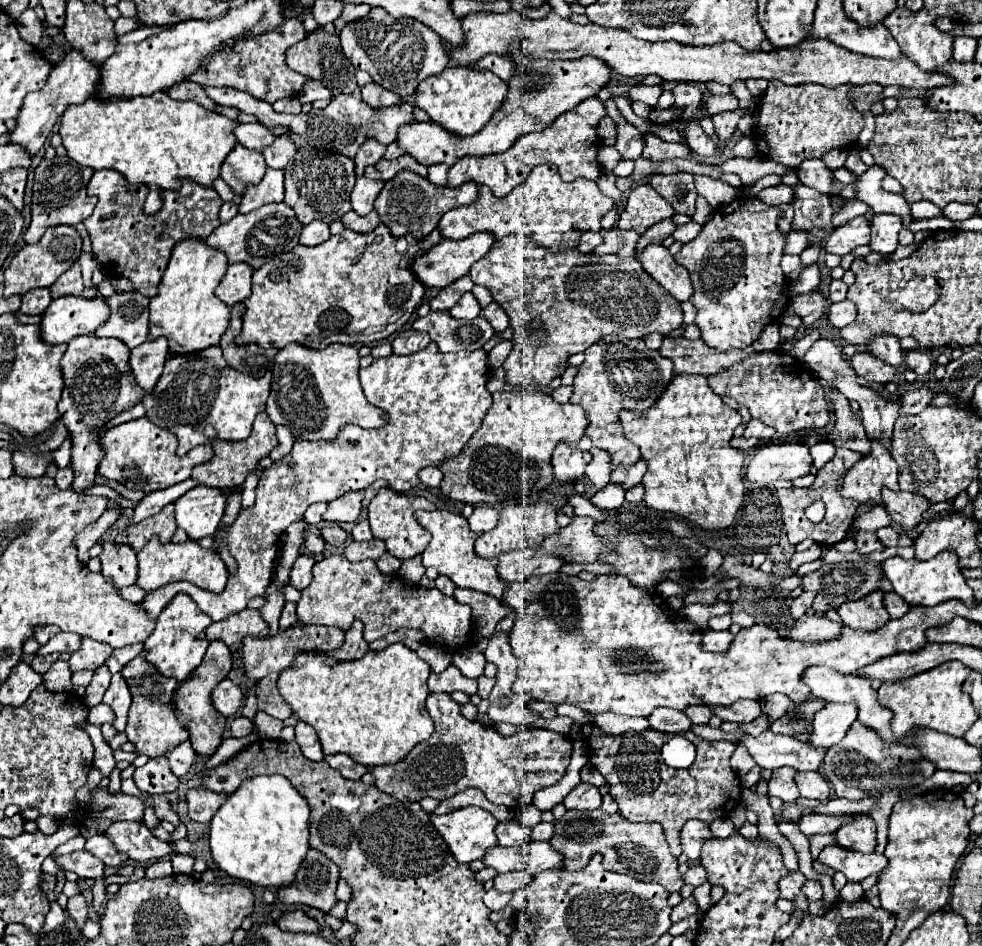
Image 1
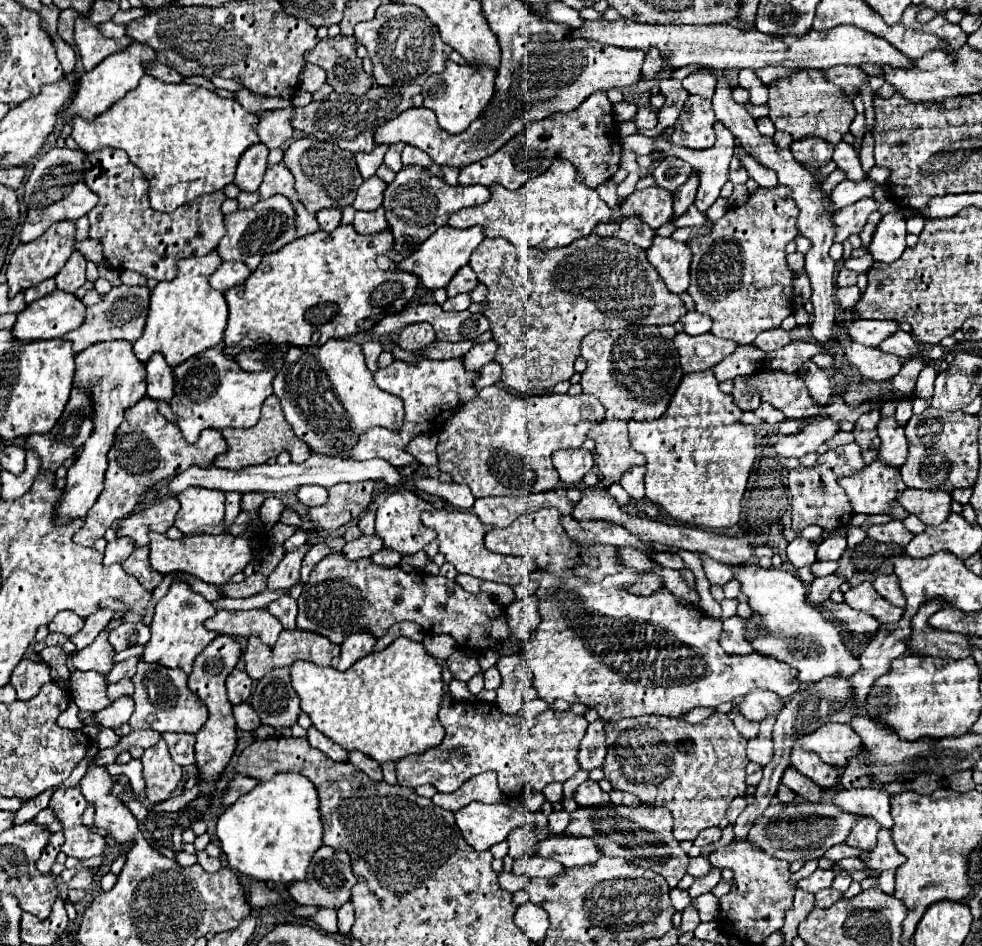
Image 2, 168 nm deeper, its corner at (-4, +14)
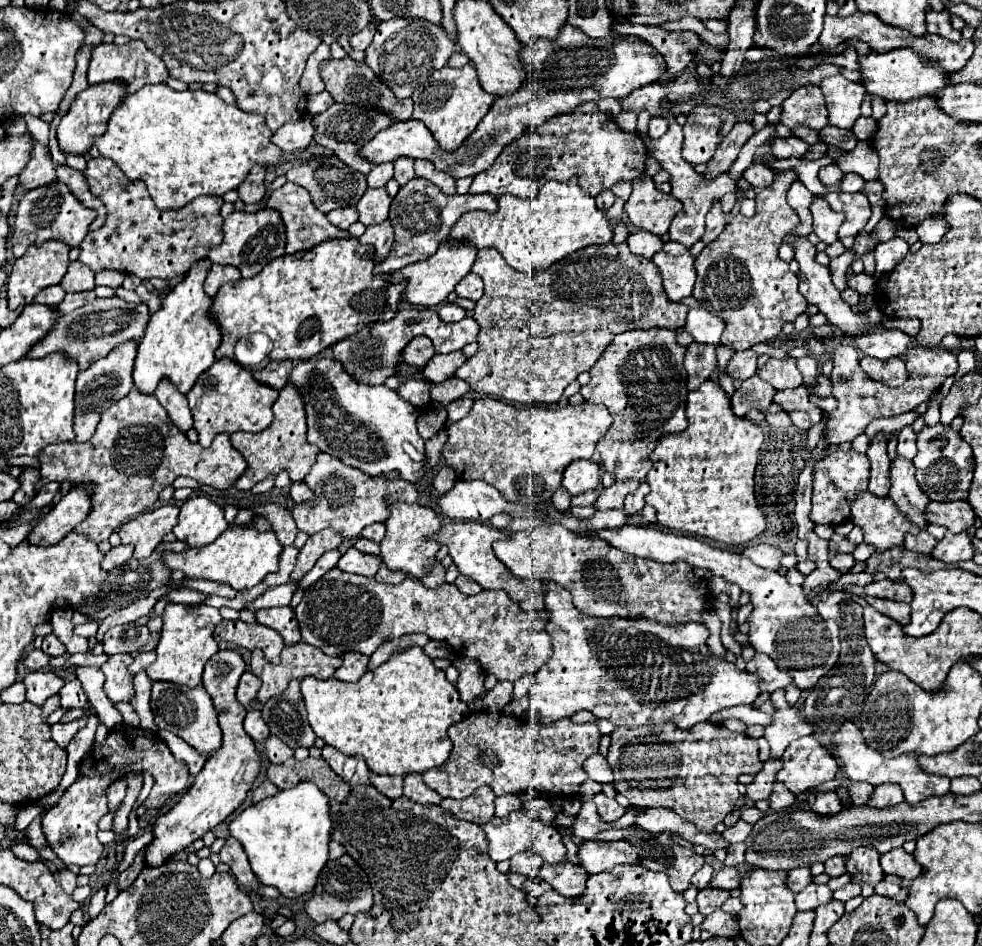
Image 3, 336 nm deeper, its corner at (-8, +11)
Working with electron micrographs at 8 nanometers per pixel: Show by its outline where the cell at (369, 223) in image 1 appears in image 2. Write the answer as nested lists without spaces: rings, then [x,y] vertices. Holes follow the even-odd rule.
[[[384,207],[376,211],[356,211],[356,219],[352,225],[358,233],[366,233],[366,235],[384,231],[388,227],[386,217],[384,217]]]

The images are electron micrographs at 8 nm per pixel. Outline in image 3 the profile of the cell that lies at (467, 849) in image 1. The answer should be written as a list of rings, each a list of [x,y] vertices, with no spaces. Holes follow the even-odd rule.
[[[516,810],[510,812],[506,818],[492,818],[488,824],[482,826],[488,840],[490,840],[490,858],[494,862],[500,860],[510,860],[514,854],[518,852],[534,852],[538,856],[544,858],[544,862],[548,864],[560,864],[560,862],[568,862],[566,858],[566,846],[562,842],[560,832],[554,826],[546,826],[542,824],[534,812],[528,810]]]

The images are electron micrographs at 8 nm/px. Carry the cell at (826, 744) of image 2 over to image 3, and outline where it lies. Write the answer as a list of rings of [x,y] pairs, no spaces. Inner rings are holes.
[[[844,722],[840,732],[834,734],[834,758],[842,764],[842,768],[846,770],[850,780],[864,780],[870,782],[872,786],[880,786],[886,782],[894,782],[904,790],[904,798],[908,804],[918,804],[920,800],[926,800],[928,796],[944,796],[950,790],[950,778],[946,776],[936,776],[936,774],[928,774],[920,768],[916,756],[912,754],[904,754],[898,758],[886,758],[880,752],[872,750],[864,738],[862,732],[856,724],[852,722]]]

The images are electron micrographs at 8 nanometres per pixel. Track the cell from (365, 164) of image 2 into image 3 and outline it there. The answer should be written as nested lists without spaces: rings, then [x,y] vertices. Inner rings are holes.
[[[386,162],[386,164],[376,164],[372,168],[372,172],[368,174],[368,188],[382,188],[386,186],[386,182],[392,178],[394,174],[394,164]]]

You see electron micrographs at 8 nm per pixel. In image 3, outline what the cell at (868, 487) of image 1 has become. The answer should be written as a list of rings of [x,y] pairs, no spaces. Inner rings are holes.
[[[864,492],[850,502],[850,508],[852,522],[862,528],[864,542],[872,544],[876,552],[884,552],[894,546],[902,548],[906,534],[920,532],[914,524],[908,524],[906,516],[896,510],[894,502],[888,496],[878,498],[870,492]]]

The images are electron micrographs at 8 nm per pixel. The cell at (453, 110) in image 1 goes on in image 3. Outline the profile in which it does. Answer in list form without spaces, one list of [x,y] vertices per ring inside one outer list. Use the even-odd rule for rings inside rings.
[[[466,64],[456,70],[452,70],[448,66],[436,70],[422,86],[418,86],[414,90],[412,100],[414,100],[412,118],[422,120],[428,126],[428,130],[434,134],[434,138],[442,150],[454,152],[468,138],[468,134],[472,134],[476,130],[478,122],[488,114],[488,110],[496,98],[492,98],[488,92],[482,90],[474,66]]]

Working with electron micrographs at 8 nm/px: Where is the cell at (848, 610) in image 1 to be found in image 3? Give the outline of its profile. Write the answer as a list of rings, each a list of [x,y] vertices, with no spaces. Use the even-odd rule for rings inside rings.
[[[866,598],[866,602],[902,626],[908,624],[908,620],[910,620],[910,604],[894,602],[894,600],[882,600],[882,598]]]

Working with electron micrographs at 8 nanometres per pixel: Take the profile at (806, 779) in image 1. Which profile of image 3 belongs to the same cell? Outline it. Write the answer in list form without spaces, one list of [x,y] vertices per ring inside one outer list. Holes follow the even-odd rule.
[[[804,736],[792,742],[782,754],[782,768],[776,772],[776,780],[792,794],[800,794],[836,778],[836,772],[836,758],[832,758],[828,750],[814,740],[814,736]]]

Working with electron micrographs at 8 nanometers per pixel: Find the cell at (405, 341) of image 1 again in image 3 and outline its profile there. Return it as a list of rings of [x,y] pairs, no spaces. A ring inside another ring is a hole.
[[[426,336],[414,338],[402,352],[402,360],[406,364],[418,366],[418,368],[424,368],[430,362],[432,356],[434,356],[434,348],[432,348],[432,342]]]

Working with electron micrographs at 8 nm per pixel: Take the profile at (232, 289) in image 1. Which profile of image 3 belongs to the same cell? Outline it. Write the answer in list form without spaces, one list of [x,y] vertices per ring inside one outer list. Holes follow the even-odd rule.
[[[212,264],[210,272],[208,272],[208,276],[206,276],[206,282],[204,282],[204,292],[212,298],[222,284],[226,284],[226,282],[236,282],[236,280],[240,280],[240,278],[242,278],[242,276],[240,276],[240,270],[236,270],[236,268],[232,268],[232,266],[222,266],[222,264]]]

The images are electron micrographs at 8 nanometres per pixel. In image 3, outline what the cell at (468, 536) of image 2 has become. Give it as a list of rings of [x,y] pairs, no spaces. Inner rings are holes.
[[[452,522],[452,524],[444,524],[432,536],[432,540],[448,546],[448,554],[452,556],[452,560],[458,566],[460,574],[464,574],[464,576],[472,578],[474,582],[478,582],[484,590],[504,590],[504,592],[508,592],[508,596],[512,596],[512,600],[522,602],[531,594],[528,586],[524,584],[524,580],[514,578],[508,572],[508,568],[500,560],[496,560],[496,556],[492,552],[492,544],[496,540],[506,538],[506,536],[508,536],[506,530],[498,530],[498,528],[488,526],[488,524],[478,524],[478,522]]]

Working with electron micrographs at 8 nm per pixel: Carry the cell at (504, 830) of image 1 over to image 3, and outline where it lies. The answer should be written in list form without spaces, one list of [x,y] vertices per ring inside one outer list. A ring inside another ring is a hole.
[[[520,852],[510,860],[510,872],[522,874],[526,878],[536,878],[540,874],[544,860],[532,852]]]

